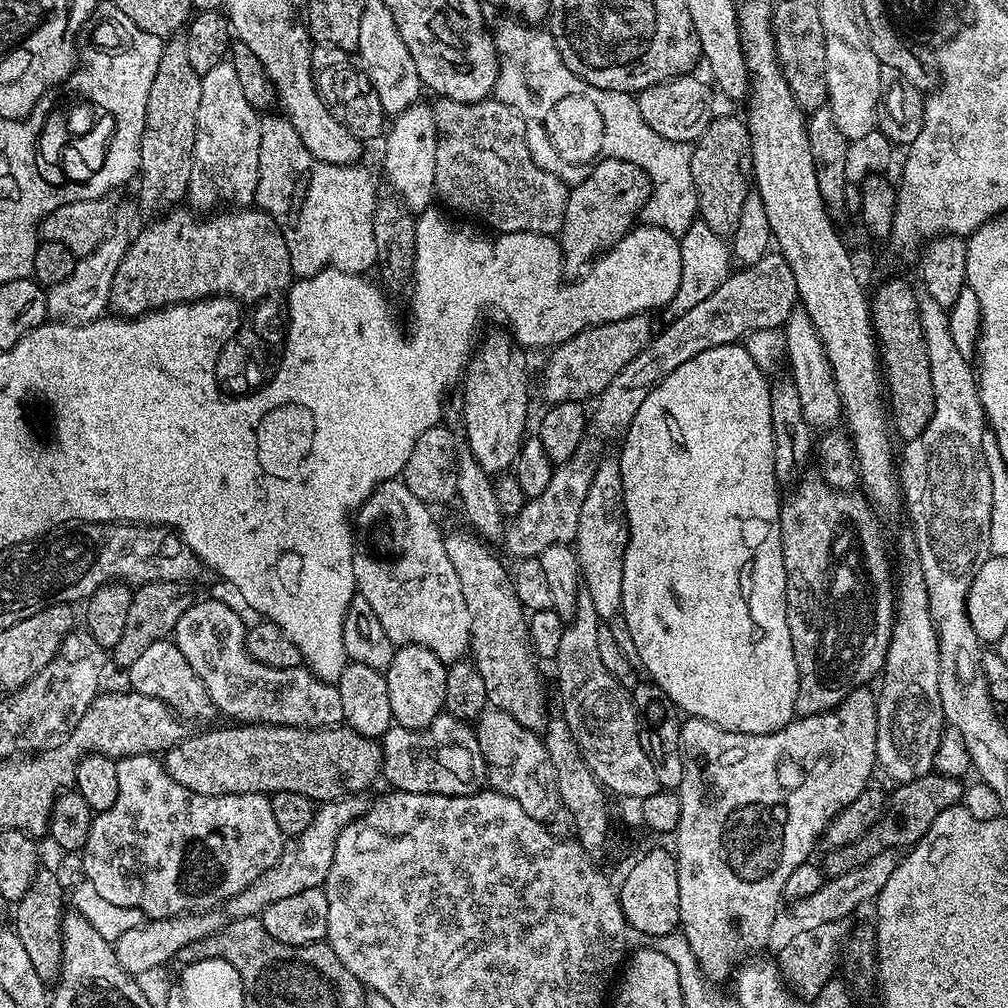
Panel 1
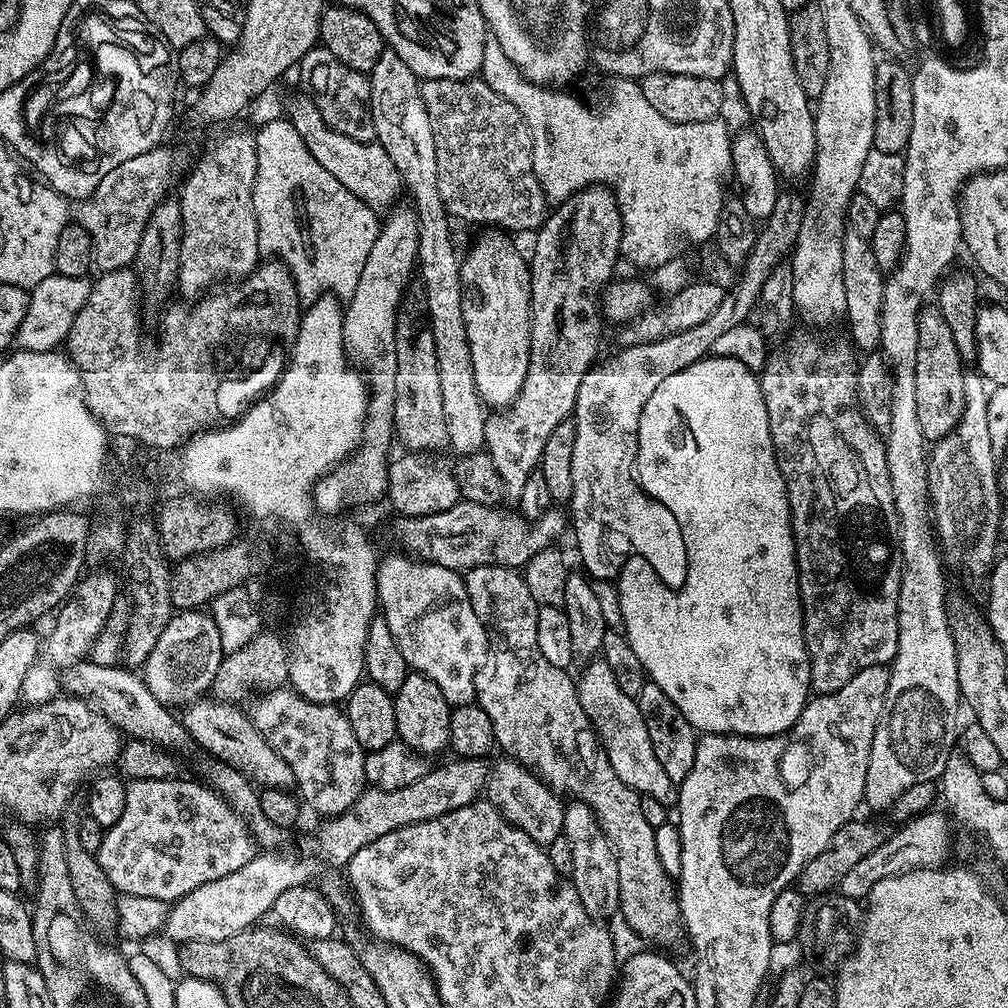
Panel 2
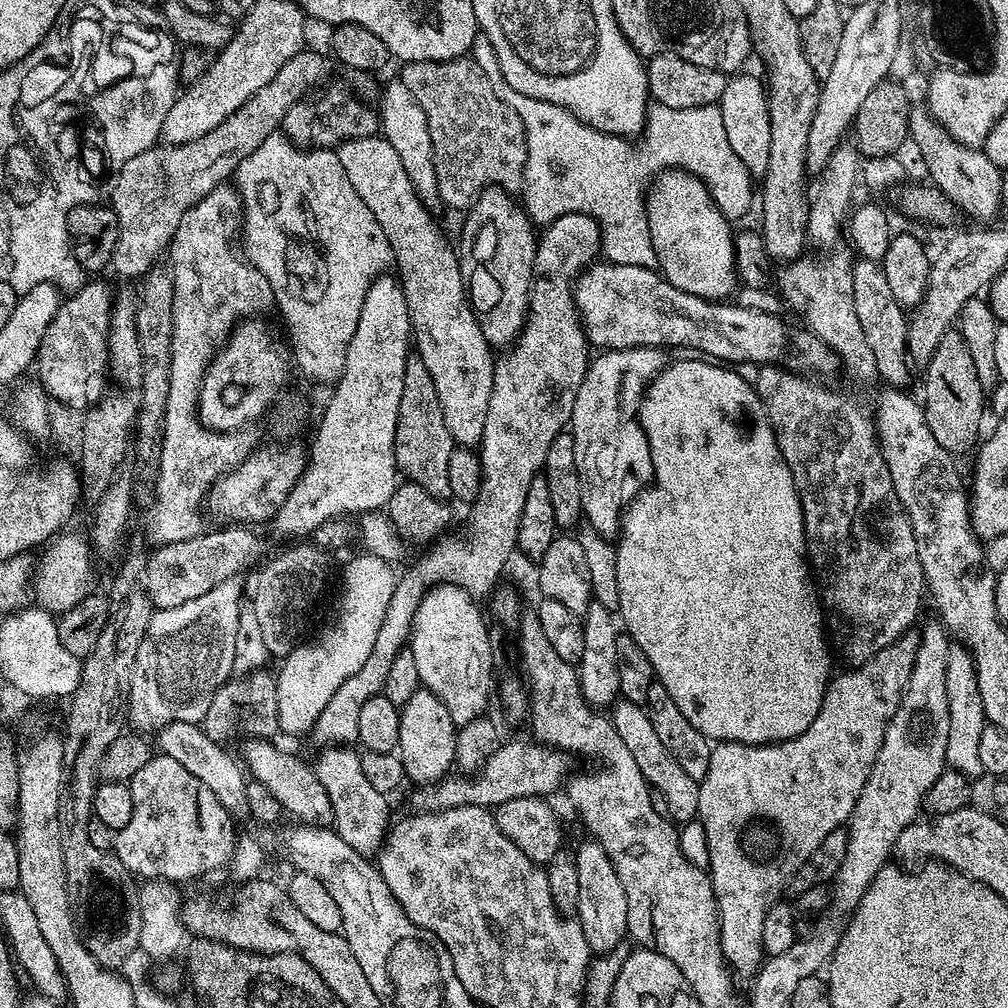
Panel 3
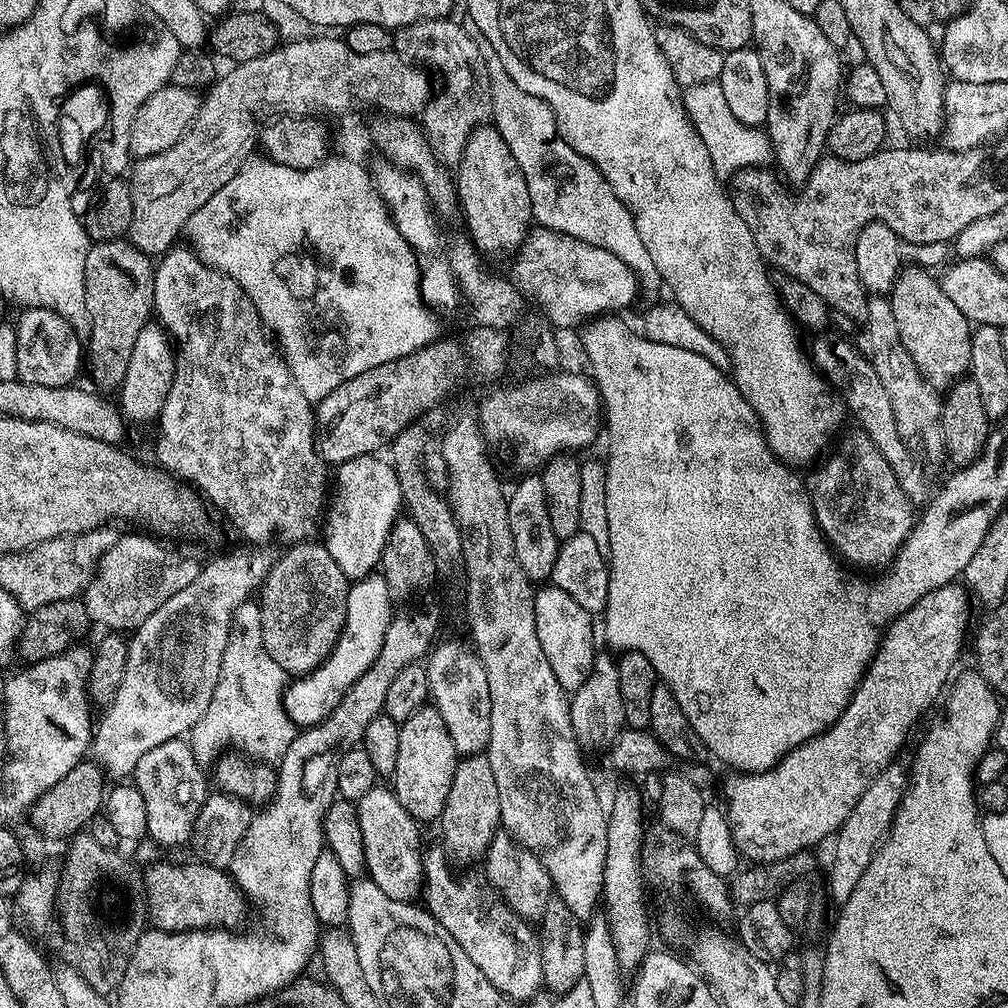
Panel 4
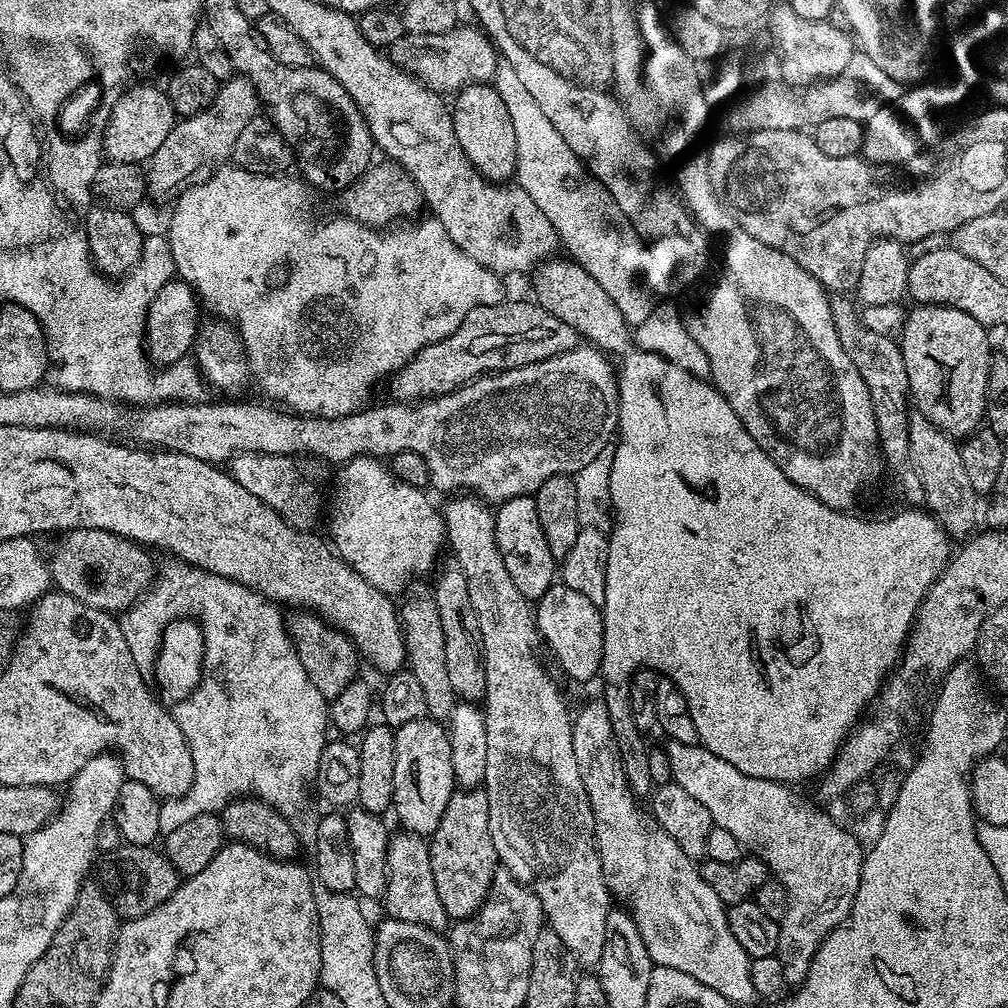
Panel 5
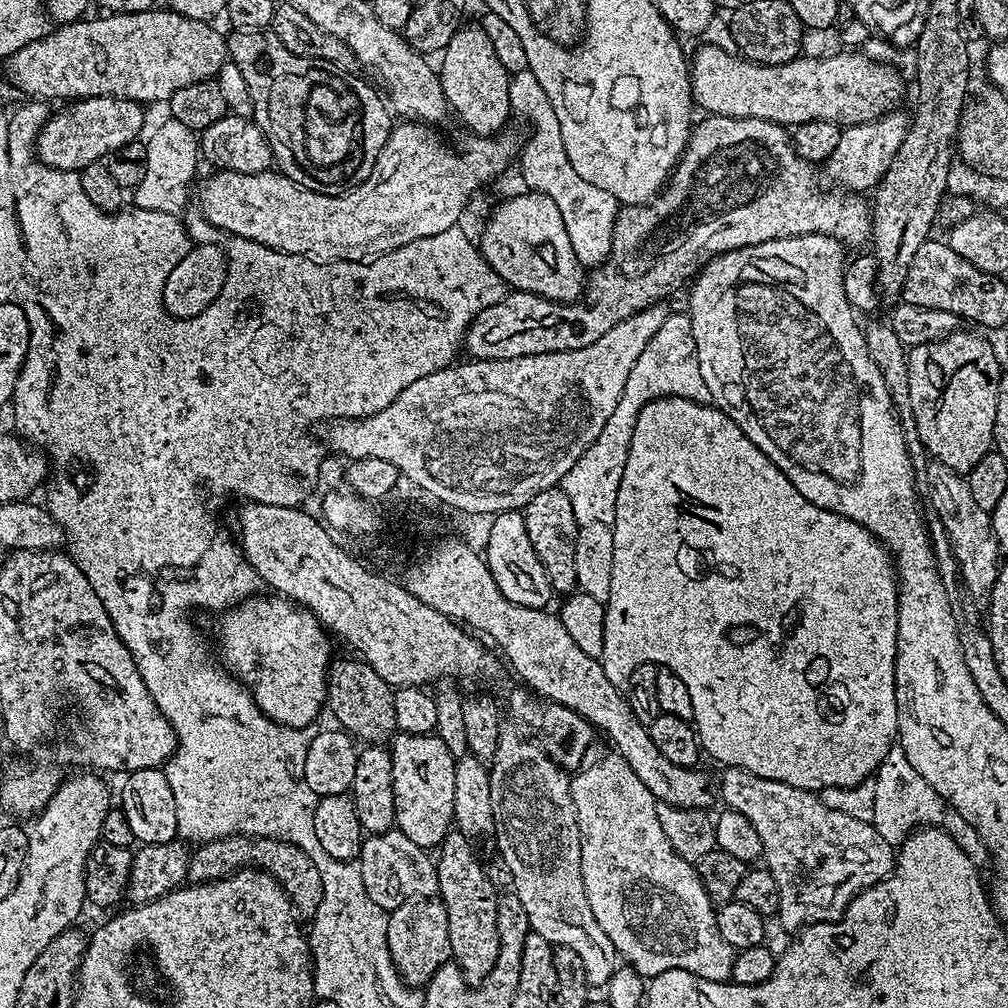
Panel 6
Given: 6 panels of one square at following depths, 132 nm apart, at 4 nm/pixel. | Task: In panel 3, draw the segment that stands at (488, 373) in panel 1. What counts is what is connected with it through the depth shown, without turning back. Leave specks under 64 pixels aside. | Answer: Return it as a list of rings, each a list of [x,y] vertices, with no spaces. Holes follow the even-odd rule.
[[[485,188],[467,209],[465,216],[468,217],[460,232],[460,248],[458,244],[460,272],[464,276],[472,311],[476,313],[476,321],[486,342],[496,350],[504,350],[515,344],[517,336],[524,329],[524,320],[528,316],[528,294],[532,291],[532,267],[536,261],[537,229],[529,213],[512,200],[515,199],[502,188]]]

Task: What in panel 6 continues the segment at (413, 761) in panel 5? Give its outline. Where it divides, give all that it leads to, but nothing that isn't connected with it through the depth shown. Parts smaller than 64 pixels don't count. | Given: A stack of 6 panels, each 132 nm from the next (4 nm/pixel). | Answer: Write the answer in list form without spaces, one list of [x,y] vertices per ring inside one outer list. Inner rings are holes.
[[[401,732],[391,741],[390,751],[394,774],[395,827],[406,834],[414,846],[425,850],[439,849],[449,832],[453,831],[456,818],[454,778],[457,757],[446,750],[446,742],[442,742],[435,734],[423,736]]]

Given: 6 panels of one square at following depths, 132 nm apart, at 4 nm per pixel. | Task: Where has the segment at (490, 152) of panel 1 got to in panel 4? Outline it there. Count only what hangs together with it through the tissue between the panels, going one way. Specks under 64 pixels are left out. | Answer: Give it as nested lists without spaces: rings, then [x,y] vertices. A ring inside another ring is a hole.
[[[437,18],[435,20],[419,20],[418,22],[399,29],[394,36],[394,50],[403,58],[417,66],[434,71],[440,75],[440,89],[435,89],[424,111],[419,113],[418,123],[424,129],[424,136],[437,160],[445,166],[459,165],[466,142],[472,136],[473,130],[487,125],[492,120],[492,99],[490,98],[490,74],[486,70],[486,60],[474,46],[474,38],[466,34],[464,24],[455,24],[452,18]]]

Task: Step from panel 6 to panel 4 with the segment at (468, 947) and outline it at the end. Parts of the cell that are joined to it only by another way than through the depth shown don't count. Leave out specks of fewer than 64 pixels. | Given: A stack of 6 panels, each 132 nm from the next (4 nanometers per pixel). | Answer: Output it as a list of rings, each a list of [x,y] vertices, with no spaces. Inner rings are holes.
[[[487,755],[466,756],[457,763],[454,782],[450,782],[450,794],[446,794],[446,806],[438,827],[444,831],[442,844],[453,861],[479,861],[487,853],[490,842],[501,827],[498,785]]]

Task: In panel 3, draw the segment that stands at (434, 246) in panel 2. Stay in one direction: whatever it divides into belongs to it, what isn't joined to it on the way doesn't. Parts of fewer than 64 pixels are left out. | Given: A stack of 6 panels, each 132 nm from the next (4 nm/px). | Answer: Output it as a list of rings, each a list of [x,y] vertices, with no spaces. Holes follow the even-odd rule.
[[[392,78],[380,96],[378,128],[384,140],[394,146],[398,159],[402,161],[402,170],[406,170],[406,178],[410,178],[417,196],[425,205],[435,205],[438,200],[438,178],[434,174],[434,154],[430,130],[426,126],[426,114],[422,114],[422,106],[418,106],[410,90],[406,90],[406,86],[398,78]]]

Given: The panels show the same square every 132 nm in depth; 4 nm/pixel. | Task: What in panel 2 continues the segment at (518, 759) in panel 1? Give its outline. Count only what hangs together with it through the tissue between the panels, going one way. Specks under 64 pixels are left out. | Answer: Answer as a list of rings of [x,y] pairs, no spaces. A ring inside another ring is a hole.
[[[500,758],[496,765],[493,763],[488,773],[486,796],[518,830],[530,834],[535,844],[547,846],[562,834],[565,805],[529,765],[511,758]]]

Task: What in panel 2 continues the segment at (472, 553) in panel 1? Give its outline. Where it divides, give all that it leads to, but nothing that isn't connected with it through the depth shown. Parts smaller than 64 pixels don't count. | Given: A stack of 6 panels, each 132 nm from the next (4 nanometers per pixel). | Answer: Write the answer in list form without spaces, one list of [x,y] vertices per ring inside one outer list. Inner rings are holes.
[[[483,564],[467,569],[463,578],[470,606],[474,606],[474,614],[478,614],[478,618],[483,622],[490,641],[484,664],[476,672],[475,703],[479,704],[482,710],[486,710],[486,714],[490,714],[490,726],[494,726],[496,748],[504,751],[501,753],[505,757],[529,765],[532,771],[561,797],[575,798],[590,806],[606,838],[612,843],[614,856],[617,858],[620,895],[618,915],[626,918],[626,922],[637,932],[641,941],[653,940],[656,944],[678,943],[680,936],[682,937],[680,898],[673,877],[668,875],[662,862],[658,862],[656,829],[652,828],[642,815],[640,793],[626,786],[626,782],[622,782],[622,778],[614,774],[614,766],[610,766],[608,753],[600,745],[590,718],[586,718],[582,702],[578,702],[576,680],[568,677],[569,669],[551,665],[540,651],[537,623],[541,605],[537,604],[534,594],[530,594],[530,586],[526,586],[523,575],[517,569],[500,568],[496,564]]]

